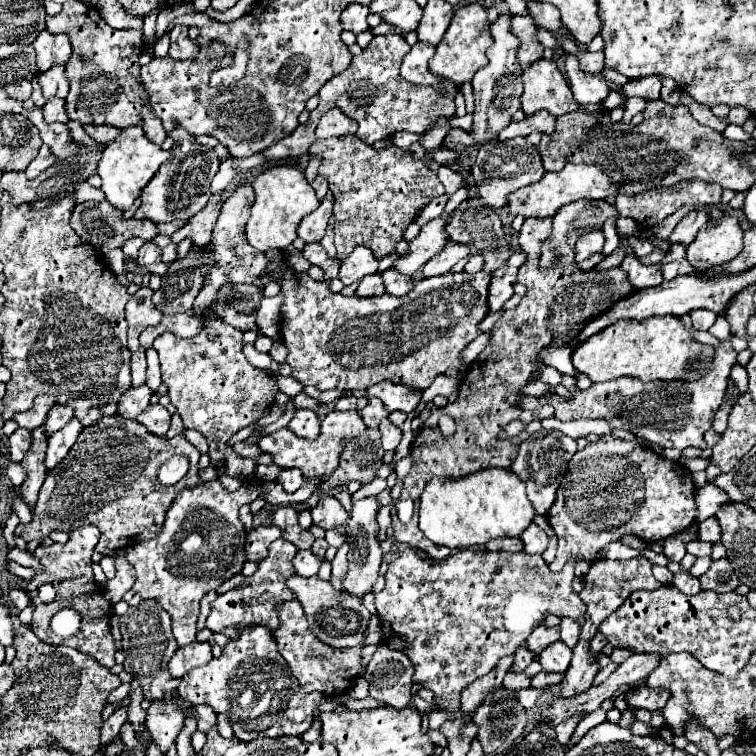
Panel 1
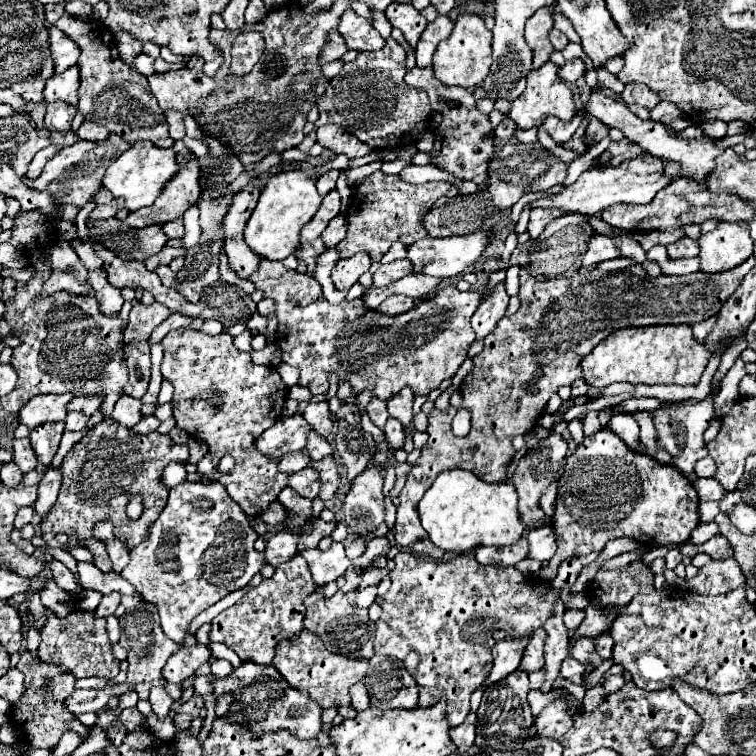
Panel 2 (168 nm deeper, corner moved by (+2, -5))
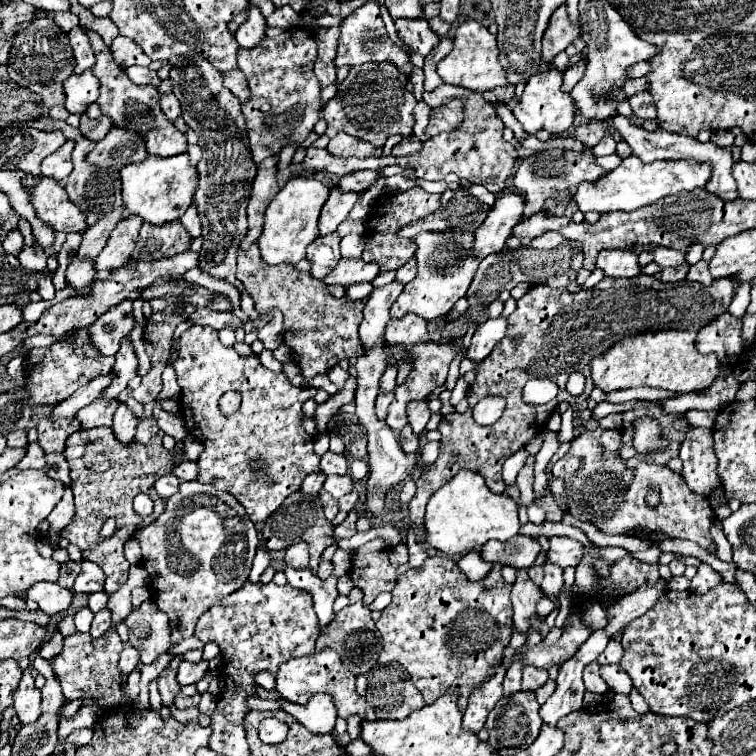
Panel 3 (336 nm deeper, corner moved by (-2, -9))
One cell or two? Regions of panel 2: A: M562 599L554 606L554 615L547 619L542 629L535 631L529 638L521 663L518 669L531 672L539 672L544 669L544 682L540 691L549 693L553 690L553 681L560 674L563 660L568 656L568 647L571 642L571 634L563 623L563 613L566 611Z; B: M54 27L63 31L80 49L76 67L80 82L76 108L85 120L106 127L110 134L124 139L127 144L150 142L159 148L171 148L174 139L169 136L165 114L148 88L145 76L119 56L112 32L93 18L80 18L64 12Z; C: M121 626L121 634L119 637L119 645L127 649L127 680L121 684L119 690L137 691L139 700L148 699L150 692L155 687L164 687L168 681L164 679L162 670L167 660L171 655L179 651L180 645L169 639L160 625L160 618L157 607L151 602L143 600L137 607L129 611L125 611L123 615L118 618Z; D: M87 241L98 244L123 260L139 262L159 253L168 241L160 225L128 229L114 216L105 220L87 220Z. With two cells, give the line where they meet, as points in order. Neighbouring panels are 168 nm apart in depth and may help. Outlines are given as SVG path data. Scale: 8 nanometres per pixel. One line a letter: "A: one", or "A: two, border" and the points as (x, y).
A: two, border (544, 628), (546, 632), (543, 646), (544, 668)
B: one
C: one
D: one

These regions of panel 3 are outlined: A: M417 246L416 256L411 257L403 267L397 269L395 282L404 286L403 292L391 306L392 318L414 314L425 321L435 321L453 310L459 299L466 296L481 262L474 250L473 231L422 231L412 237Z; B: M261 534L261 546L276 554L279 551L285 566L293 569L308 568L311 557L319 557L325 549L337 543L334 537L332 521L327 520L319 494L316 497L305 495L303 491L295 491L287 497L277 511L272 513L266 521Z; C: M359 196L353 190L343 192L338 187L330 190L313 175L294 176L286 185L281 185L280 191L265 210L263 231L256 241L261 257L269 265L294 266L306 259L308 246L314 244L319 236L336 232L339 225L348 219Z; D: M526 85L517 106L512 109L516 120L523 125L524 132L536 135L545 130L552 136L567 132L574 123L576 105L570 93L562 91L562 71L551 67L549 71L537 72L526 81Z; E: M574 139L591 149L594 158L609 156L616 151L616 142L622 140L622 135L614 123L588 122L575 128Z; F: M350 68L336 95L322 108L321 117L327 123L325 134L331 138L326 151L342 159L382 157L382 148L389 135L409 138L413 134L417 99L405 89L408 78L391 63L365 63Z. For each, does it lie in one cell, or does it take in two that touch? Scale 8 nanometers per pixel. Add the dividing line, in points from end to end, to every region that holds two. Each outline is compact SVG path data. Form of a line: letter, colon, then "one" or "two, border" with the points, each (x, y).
A: two, border (416, 256), (415, 274), (404, 286)
B: two, border (281, 553), (291, 544), (304, 541), (309, 547), (310, 558)
C: two, border (330, 190), (318, 217), (317, 226), (320, 235)
D: one
E: two, border (615, 142), (607, 133), (590, 148)
F: two, border (332, 138), (337, 132), (343, 130), (352, 136), (357, 136), (382, 147)

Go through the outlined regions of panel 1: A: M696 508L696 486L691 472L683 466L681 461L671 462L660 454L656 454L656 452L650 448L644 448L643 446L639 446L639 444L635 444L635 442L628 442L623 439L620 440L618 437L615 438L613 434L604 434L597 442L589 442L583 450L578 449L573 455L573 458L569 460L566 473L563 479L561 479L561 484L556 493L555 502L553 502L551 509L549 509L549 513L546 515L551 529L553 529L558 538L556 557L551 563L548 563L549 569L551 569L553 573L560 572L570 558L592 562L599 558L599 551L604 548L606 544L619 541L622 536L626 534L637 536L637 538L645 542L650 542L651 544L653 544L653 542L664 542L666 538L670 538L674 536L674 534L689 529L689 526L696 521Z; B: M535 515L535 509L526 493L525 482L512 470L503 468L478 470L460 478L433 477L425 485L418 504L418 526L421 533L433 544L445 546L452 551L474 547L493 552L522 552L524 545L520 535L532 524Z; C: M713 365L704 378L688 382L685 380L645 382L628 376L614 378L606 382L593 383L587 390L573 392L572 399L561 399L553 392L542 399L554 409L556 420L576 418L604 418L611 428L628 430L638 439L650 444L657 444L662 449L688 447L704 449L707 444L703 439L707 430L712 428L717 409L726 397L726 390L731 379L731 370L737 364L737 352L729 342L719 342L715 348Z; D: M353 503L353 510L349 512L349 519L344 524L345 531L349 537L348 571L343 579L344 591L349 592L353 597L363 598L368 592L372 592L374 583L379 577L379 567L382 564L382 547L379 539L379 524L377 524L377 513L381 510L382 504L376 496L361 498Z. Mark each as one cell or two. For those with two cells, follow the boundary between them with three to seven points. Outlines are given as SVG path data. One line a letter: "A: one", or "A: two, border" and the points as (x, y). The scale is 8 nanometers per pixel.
A: one
B: two, border (519, 537), (493, 537), (483, 547)
C: one
D: one

